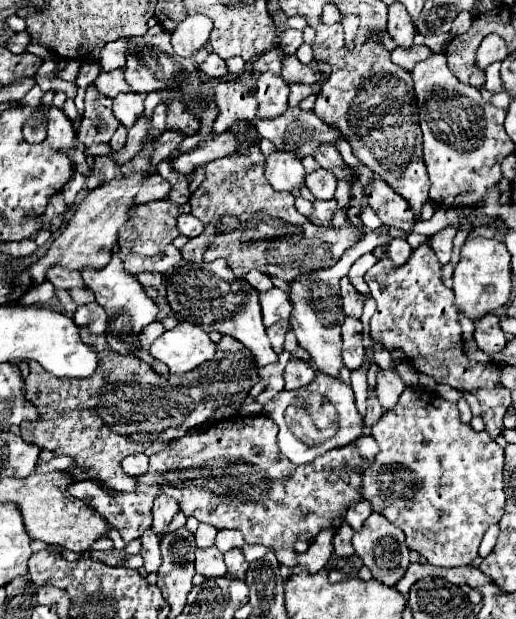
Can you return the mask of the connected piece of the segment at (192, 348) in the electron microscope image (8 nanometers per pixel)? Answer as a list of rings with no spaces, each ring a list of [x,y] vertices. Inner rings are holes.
[[[179,323],[175,329],[169,329],[157,337],[149,353],[157,361],[165,363],[171,373],[181,375],[193,371],[207,359],[213,359],[215,349],[217,345],[201,327],[193,323]]]

